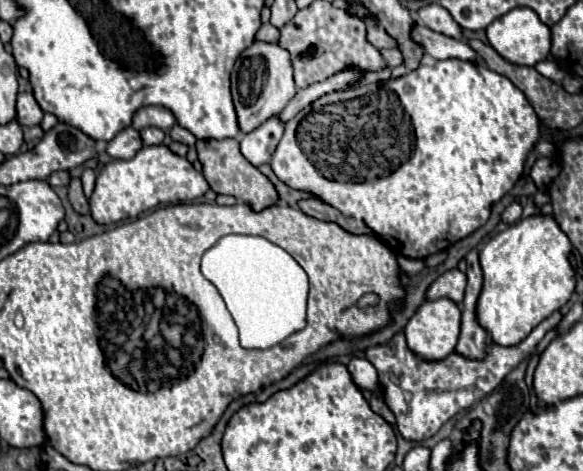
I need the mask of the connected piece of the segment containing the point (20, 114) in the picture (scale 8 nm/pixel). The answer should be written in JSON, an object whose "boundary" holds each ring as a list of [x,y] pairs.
{"boundary":[[[23,92],[17,96],[17,122],[21,126],[37,126],[43,118],[43,110],[31,92]]]}

